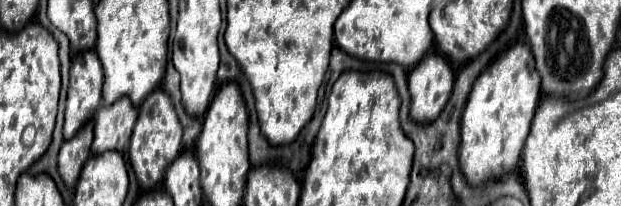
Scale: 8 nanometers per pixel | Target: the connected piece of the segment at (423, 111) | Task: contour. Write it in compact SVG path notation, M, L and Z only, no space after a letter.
M427 55L413 71L409 71L409 119L413 123L433 123L445 109L453 83L455 75L451 65L439 55Z

